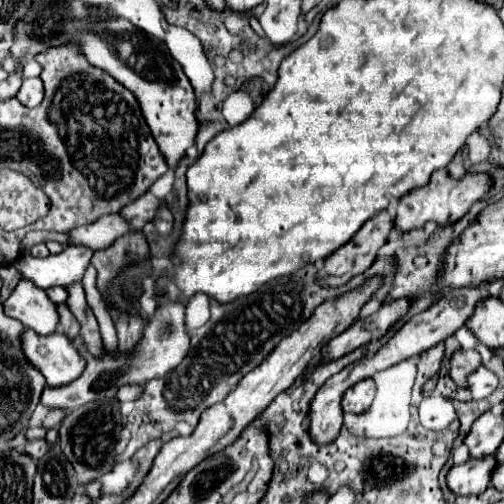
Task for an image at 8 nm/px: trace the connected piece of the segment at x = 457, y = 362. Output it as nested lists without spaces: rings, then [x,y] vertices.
[[[459,350],[451,356],[451,378],[457,386],[467,388],[467,376],[481,366],[481,354],[477,350]]]

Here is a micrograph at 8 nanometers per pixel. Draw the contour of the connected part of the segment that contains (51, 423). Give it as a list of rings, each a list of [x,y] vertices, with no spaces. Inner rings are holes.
[[[51,408],[51,410],[47,412],[45,420],[43,420],[43,426],[45,426],[47,430],[49,430],[49,428],[55,428],[55,426],[61,424],[63,418],[65,418],[65,410],[61,410],[61,408]]]

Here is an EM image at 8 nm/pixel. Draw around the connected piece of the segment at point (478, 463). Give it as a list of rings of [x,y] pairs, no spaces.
[[[485,456],[481,460],[469,458],[463,464],[457,464],[447,474],[447,484],[453,494],[481,494],[491,482],[491,472],[497,466],[495,456]]]

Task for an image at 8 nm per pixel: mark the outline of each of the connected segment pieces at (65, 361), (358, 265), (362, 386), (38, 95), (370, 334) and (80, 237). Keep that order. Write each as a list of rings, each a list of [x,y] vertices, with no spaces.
[[[25,330],[21,338],[27,360],[43,372],[49,386],[63,386],[81,376],[85,360],[65,334],[39,336],[33,330]]]
[[[385,210],[381,216],[373,216],[349,244],[343,244],[323,262],[319,280],[323,286],[341,286],[353,276],[365,272],[377,258],[379,248],[387,242],[389,232],[393,230],[393,218]]]
[[[369,378],[369,380],[359,380],[353,388],[349,388],[349,392],[345,392],[343,400],[341,400],[341,406],[343,406],[343,412],[365,412],[371,402],[375,398],[375,382]]]
[[[27,78],[23,80],[21,90],[17,92],[17,100],[29,108],[37,106],[43,100],[43,82],[41,78]]]
[[[397,298],[397,300],[391,300],[389,304],[383,302],[375,314],[355,320],[343,334],[335,336],[323,348],[325,360],[335,360],[335,358],[339,358],[359,346],[369,344],[371,340],[379,340],[381,336],[385,336],[385,332],[393,324],[397,324],[397,320],[401,320],[403,314],[407,314],[411,304],[413,304],[413,300]]]
[[[109,214],[89,226],[79,226],[69,232],[73,244],[85,244],[93,250],[103,250],[111,246],[119,236],[131,232],[129,220],[123,220],[121,214]]]

